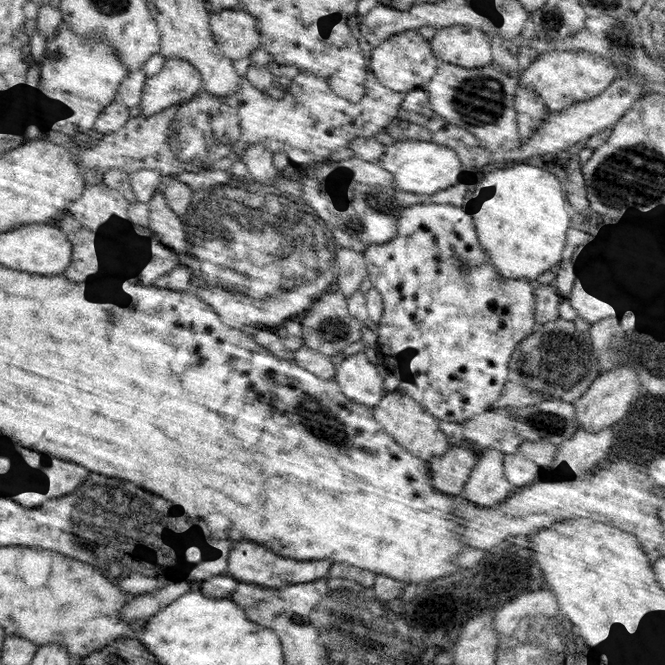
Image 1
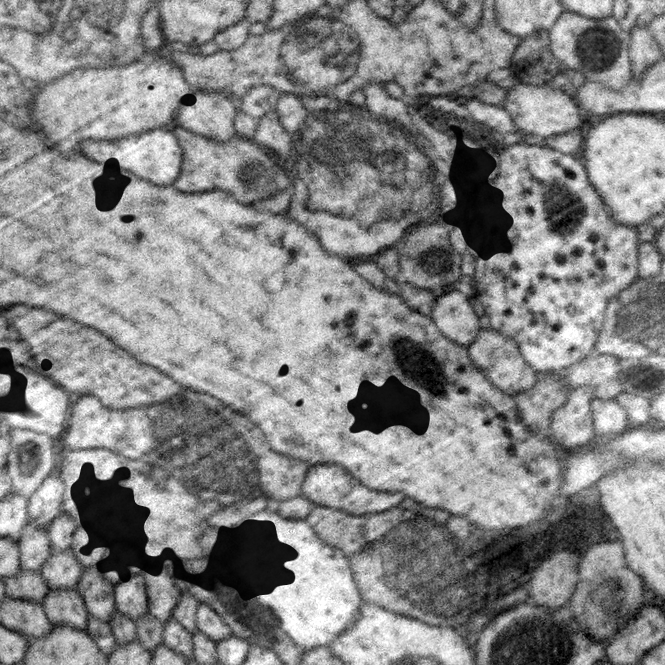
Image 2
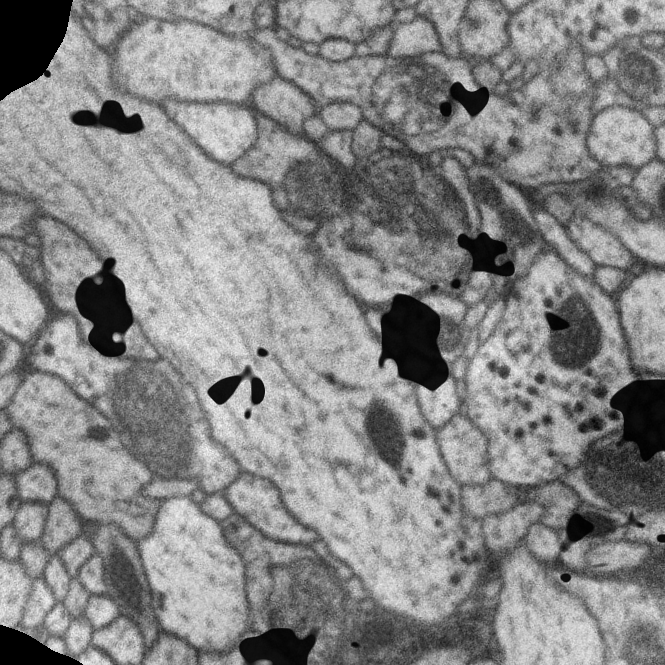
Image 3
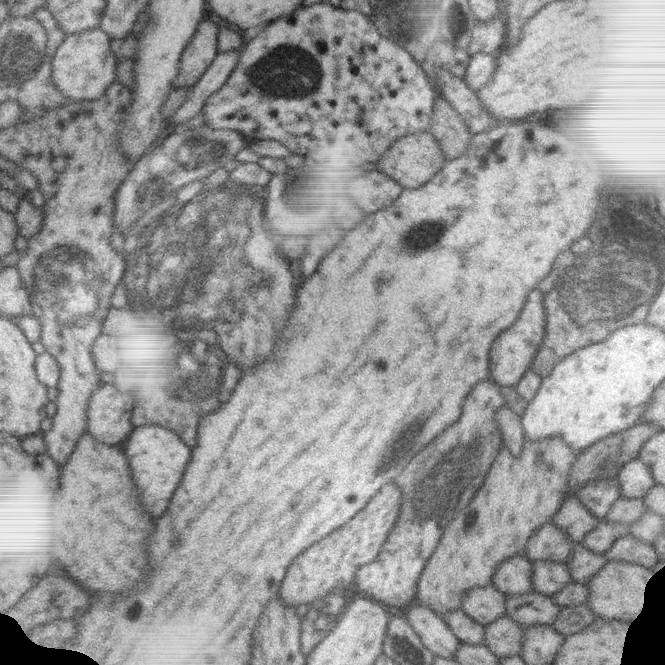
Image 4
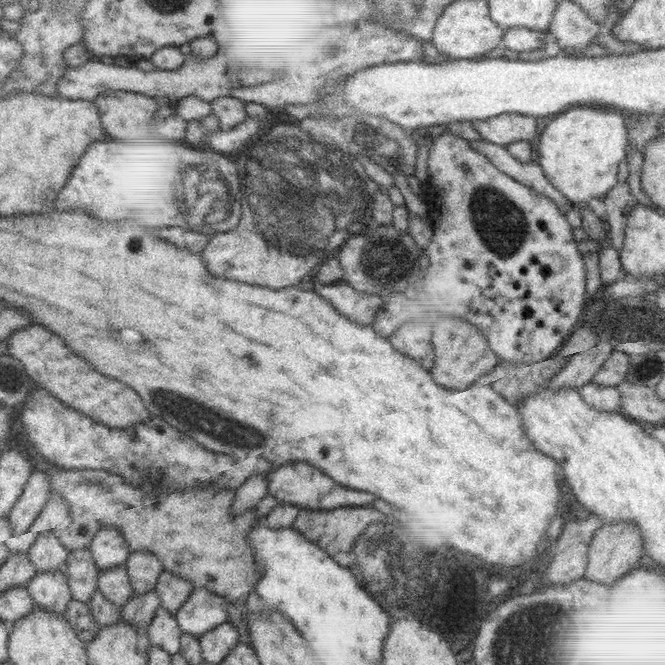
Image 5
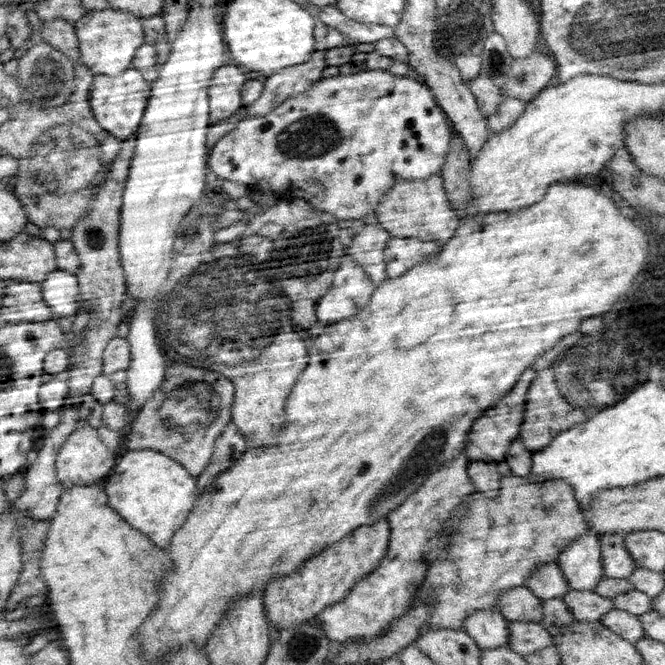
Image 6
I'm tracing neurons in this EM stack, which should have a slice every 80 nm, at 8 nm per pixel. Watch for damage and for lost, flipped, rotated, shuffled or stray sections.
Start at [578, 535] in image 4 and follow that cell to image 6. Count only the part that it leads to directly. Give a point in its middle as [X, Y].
[548, 579]

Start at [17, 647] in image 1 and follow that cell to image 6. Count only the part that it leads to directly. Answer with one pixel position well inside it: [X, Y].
[453, 649]

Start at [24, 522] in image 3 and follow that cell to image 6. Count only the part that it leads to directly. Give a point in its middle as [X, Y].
[526, 636]

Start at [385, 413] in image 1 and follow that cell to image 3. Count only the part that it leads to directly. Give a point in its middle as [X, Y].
[463, 448]

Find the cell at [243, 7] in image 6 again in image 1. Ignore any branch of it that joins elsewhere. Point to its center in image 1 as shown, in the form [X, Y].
[520, 216]

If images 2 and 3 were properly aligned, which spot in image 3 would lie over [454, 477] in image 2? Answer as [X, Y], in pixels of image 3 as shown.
[373, 540]

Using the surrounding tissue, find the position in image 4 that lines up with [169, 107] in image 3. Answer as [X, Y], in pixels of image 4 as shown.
[141, 518]

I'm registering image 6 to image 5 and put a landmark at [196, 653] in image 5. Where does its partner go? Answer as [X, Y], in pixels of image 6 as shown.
[621, 584]

